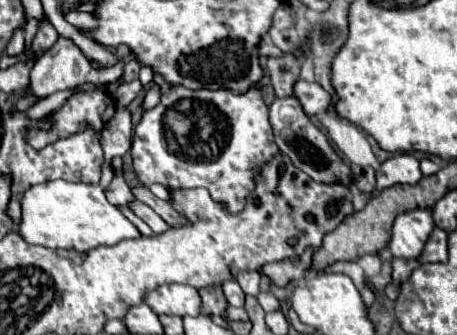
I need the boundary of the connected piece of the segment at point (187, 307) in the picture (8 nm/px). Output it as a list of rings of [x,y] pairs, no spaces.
[[[163,285],[155,291],[147,293],[145,303],[157,313],[165,315],[199,315],[201,313],[201,297],[195,287],[189,285]]]

